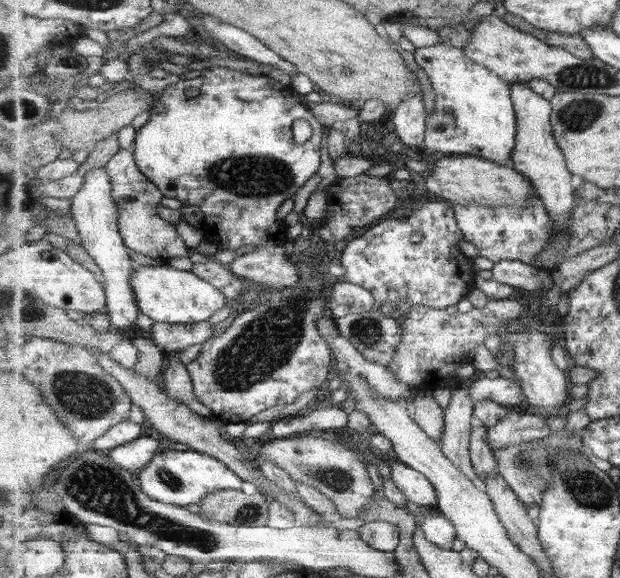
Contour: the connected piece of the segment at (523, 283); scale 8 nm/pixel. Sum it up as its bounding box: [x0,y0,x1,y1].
[493,260,553,292]

